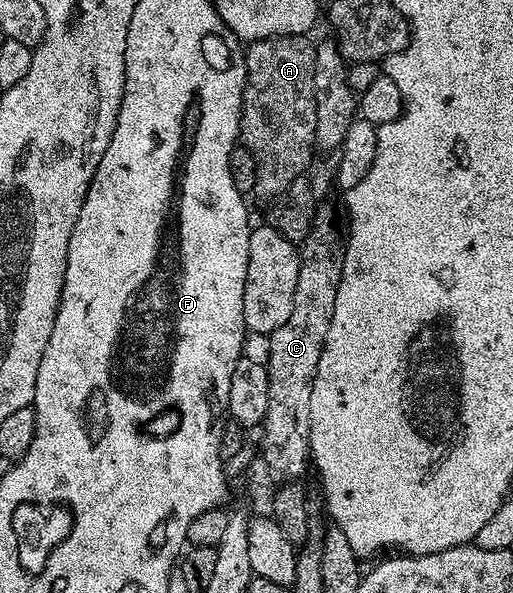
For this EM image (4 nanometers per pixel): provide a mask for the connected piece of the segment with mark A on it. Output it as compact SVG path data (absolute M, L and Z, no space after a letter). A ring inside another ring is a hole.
M308 36L272 37L252 42L245 49L245 90L241 104L240 144L255 155L257 178L253 193L256 196L276 199L289 188L295 178L306 172L309 160L315 154L315 59L317 51Z

